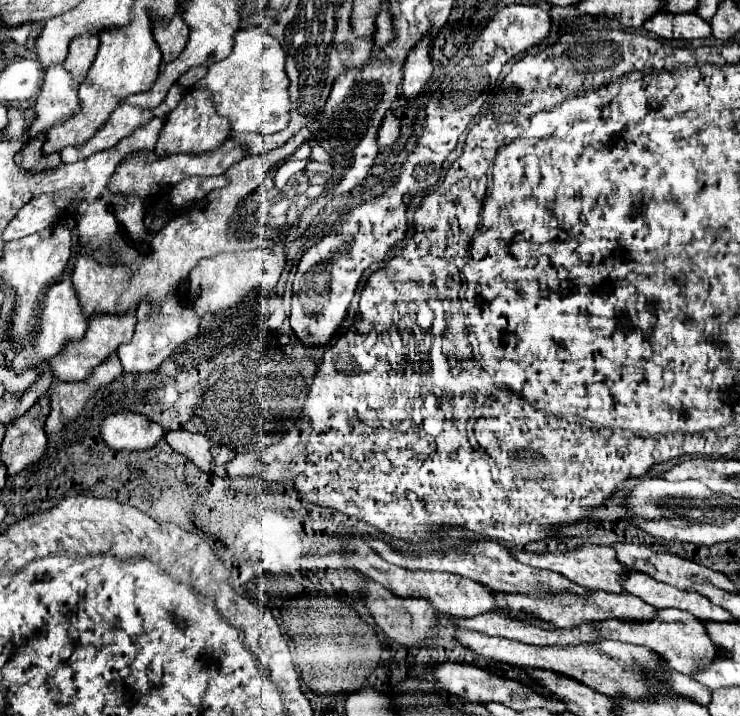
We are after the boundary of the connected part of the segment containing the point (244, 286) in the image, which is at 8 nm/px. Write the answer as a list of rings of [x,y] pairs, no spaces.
[[[281,246],[233,254],[223,252],[213,258],[205,258],[189,274],[189,292],[192,296],[190,306],[199,316],[205,316],[207,312],[217,314],[227,308],[233,308],[253,290],[267,292],[273,290],[283,268],[285,268],[285,250]]]

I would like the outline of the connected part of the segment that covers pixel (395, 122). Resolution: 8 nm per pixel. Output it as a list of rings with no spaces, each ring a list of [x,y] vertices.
[[[389,110],[387,116],[383,118],[383,124],[381,124],[381,128],[379,128],[379,136],[377,136],[379,152],[393,150],[395,142],[399,140],[399,134],[401,134],[401,120],[395,116],[393,110]]]

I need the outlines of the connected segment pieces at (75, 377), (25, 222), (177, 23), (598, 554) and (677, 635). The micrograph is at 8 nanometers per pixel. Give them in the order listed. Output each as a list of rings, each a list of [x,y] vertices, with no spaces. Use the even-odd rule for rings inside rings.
[[[129,310],[125,316],[93,316],[83,340],[67,344],[67,348],[55,356],[55,360],[49,362],[53,370],[53,378],[59,382],[83,382],[93,372],[93,368],[101,362],[105,362],[121,344],[127,344],[133,336],[135,328],[135,312]]]
[[[39,196],[35,200],[31,200],[29,204],[25,204],[17,216],[9,222],[9,226],[3,232],[3,240],[11,242],[11,240],[21,240],[25,236],[31,236],[47,226],[51,226],[61,214],[61,208],[55,206],[55,196]]]
[[[175,12],[175,16],[169,22],[161,22],[161,20],[155,22],[153,36],[163,54],[163,60],[171,62],[183,52],[189,40],[189,26],[185,24],[181,12]]]
[[[581,546],[577,550],[571,552],[555,552],[555,554],[529,554],[529,552],[513,552],[513,556],[517,556],[517,560],[523,560],[523,564],[529,564],[533,568],[545,568],[551,572],[559,572],[565,578],[569,578],[571,582],[587,588],[587,590],[605,590],[611,594],[625,594],[621,580],[623,576],[627,576],[627,572],[631,568],[623,568],[623,564],[619,564],[619,560],[615,560],[615,550],[607,548],[607,546]]]
[[[675,608],[659,610],[659,614],[653,618],[653,622],[647,622],[647,624],[605,620],[605,622],[595,624],[595,626],[601,630],[603,638],[629,642],[629,644],[637,644],[637,646],[647,646],[647,648],[659,652],[667,660],[667,664],[675,672],[681,672],[681,674],[693,674],[693,672],[707,668],[719,654],[719,648],[715,648],[715,642],[711,640],[711,636],[707,636],[705,624],[699,618],[691,616],[689,612],[675,610]]]

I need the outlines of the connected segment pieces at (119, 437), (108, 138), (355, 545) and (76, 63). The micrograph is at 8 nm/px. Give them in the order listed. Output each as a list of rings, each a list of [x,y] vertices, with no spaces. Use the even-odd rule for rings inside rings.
[[[123,412],[105,418],[101,436],[115,452],[143,452],[153,448],[165,436],[165,432],[159,424],[149,422],[141,414]]]
[[[121,102],[115,108],[115,112],[111,114],[111,118],[107,120],[107,124],[91,140],[87,140],[87,144],[63,148],[61,150],[61,158],[63,158],[63,162],[79,162],[79,160],[89,158],[89,156],[93,156],[97,152],[109,150],[119,140],[129,136],[131,132],[135,132],[137,128],[145,126],[151,118],[153,118],[151,110],[145,110],[145,108]]]
[[[349,538],[345,540],[345,560],[347,566],[365,574],[367,578],[373,578],[375,582],[379,582],[381,586],[385,586],[387,590],[395,592],[401,598],[427,598],[429,602],[433,602],[433,606],[447,616],[463,616],[463,618],[471,618],[483,612],[503,612],[505,616],[511,616],[511,612],[499,604],[495,604],[495,598],[491,594],[491,590],[487,590],[483,584],[463,578],[463,576],[455,576],[455,574],[447,574],[447,572],[425,572],[425,570],[405,570],[399,566],[393,566],[389,562],[385,562],[375,550],[371,550],[367,546],[365,540],[361,538]]]
[[[99,32],[83,34],[69,44],[69,56],[65,58],[63,66],[73,74],[77,84],[81,84],[85,80],[85,76],[95,60],[97,48],[99,48]]]

